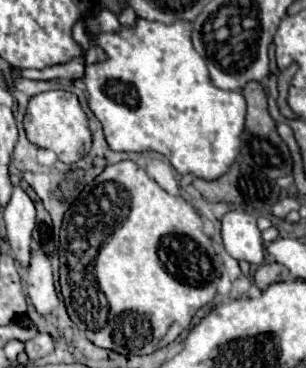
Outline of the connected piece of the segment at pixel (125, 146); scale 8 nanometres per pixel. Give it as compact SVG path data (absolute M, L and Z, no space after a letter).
M138 18L134 28L122 28L120 34L98 34L96 44L100 44L108 52L110 58L106 62L86 66L86 76L82 78L82 82L86 84L86 90L90 92L88 104L90 104L92 112L96 114L96 118L102 122L106 142L112 150L118 150L118 152L158 152L166 160L170 160L170 164L176 168L176 172L180 176L192 174L192 176L202 178L202 180L218 180L220 176L224 176L230 170L230 166L234 164L234 160L240 154L240 136L244 132L244 118L246 118L244 108L246 108L246 104L244 104L242 92L226 92L226 90L220 90L212 84L204 58L200 58L200 54L196 54L192 42L190 42L190 26L192 26L190 22L174 22L172 26L164 26L160 22L144 22L142 18Z

